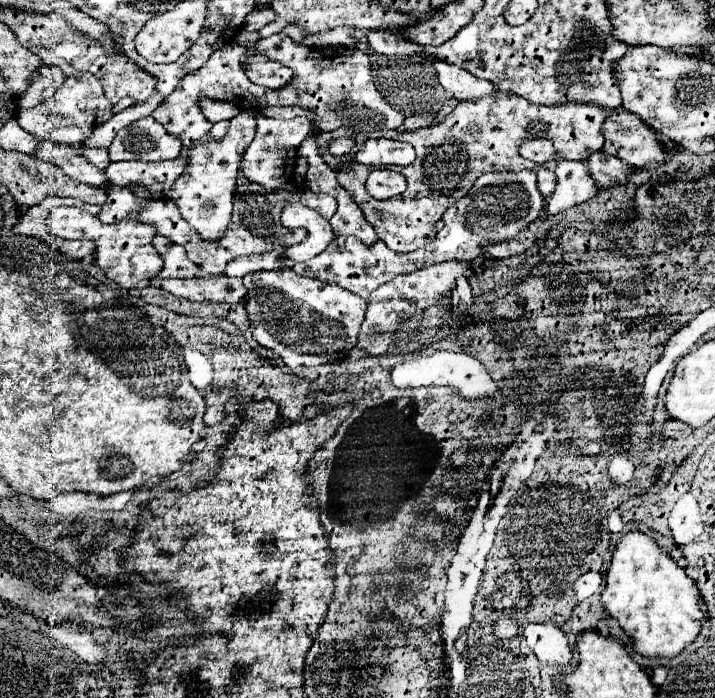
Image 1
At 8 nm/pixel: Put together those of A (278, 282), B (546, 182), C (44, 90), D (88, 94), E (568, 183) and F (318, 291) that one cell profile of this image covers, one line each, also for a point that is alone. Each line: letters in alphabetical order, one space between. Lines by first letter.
A F
B
C
D
E

